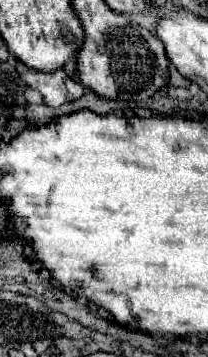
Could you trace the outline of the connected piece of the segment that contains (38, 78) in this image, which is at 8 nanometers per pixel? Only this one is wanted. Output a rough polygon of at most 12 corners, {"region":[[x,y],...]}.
{"region":[[17,61],[19,77],[51,107],[79,99],[83,87],[63,69],[43,73]]}

